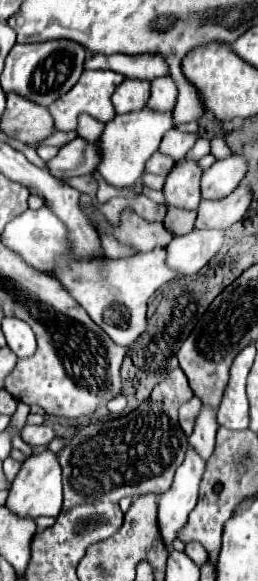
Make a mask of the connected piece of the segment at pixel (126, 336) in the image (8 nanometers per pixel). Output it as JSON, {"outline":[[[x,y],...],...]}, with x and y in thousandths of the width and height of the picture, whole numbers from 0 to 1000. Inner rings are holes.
{"outline":[[[605,425],[574,435],[535,435],[504,446],[395,446],[380,449],[318,449],[318,456],[264,453],[264,460],[233,460],[217,477],[240,491],[279,504],[279,511],[333,532],[333,539],[388,556],[388,563],[426,577],[442,590],[512,594],[535,577],[566,570],[566,525],[589,504],[659,484],[682,470],[643,460],[643,429]]]}

